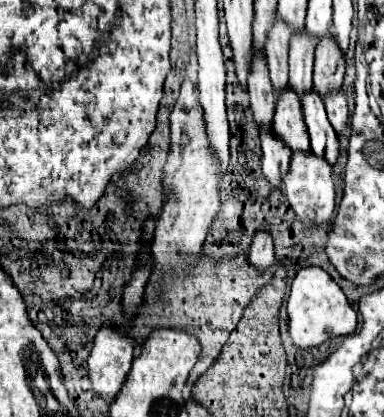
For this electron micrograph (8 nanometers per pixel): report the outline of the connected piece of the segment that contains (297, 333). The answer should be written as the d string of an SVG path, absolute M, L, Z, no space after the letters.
M305 267L295 275L287 301L287 313L291 339L297 347L303 349L321 345L325 339L331 337L331 333L333 337L349 335L357 327L357 313L349 305L341 287L321 267Z

